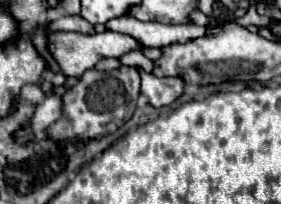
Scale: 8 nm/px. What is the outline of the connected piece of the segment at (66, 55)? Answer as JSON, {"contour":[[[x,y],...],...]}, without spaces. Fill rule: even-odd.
{"contour":[[[58,31],[58,33],[50,33],[46,47],[48,47],[50,55],[56,59],[56,63],[60,65],[60,71],[64,75],[80,77],[86,69],[92,69],[98,59],[102,59],[102,57],[120,57],[120,55],[132,51],[132,49],[138,49],[140,45],[134,37],[114,33],[114,31],[102,31],[102,33],[92,33],[92,35],[72,33],[72,31]],[[64,41],[70,43],[70,47],[64,47]]]}

